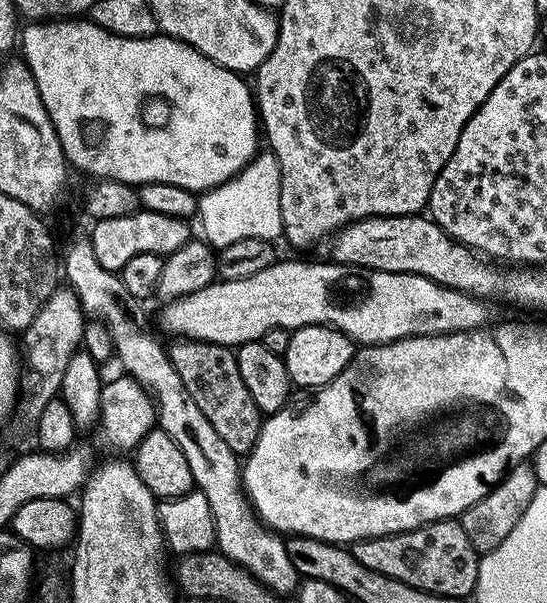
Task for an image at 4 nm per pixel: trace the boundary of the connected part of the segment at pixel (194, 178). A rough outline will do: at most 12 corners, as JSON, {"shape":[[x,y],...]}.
{"shape":[[22,27],[74,169],[204,192],[260,149],[252,87],[162,32]]}

